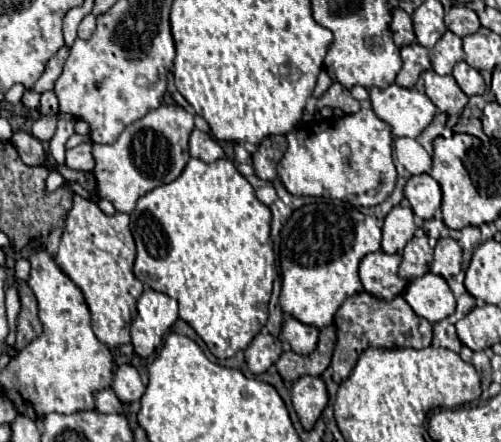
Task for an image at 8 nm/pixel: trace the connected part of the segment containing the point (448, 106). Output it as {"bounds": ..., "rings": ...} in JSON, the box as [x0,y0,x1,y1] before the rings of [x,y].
{"bounds":[421,70,469,114],"rings":[[[427,70],[421,74],[425,82],[425,94],[431,98],[431,102],[445,114],[461,114],[467,106],[469,98],[459,88],[453,76],[439,76],[433,70]]]}

